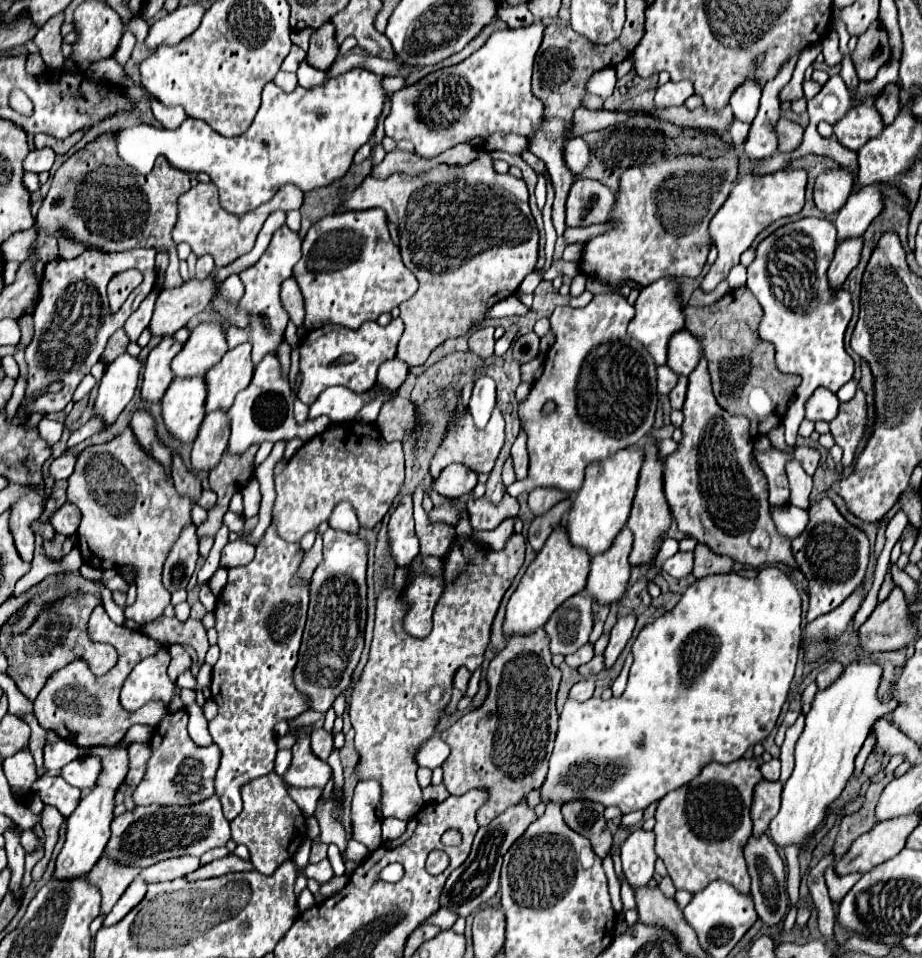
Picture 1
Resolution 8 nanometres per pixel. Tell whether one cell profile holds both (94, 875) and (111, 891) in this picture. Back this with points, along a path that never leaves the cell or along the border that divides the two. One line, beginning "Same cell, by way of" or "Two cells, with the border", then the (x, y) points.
Same cell, by way of (103, 882)

